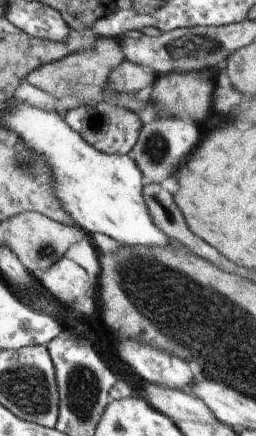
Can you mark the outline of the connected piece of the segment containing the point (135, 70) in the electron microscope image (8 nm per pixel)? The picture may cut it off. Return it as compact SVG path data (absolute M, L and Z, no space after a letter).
M124 59L110 72L104 87L108 91L135 94L140 89L148 87L150 83L154 83L155 78L147 67L136 65Z

